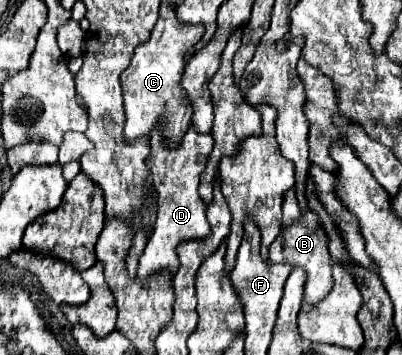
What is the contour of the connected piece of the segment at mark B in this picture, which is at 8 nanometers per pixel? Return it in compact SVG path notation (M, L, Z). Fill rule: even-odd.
M290 188L284 196L282 202L282 212L284 216L300 216L300 214L310 214L310 222L306 222L304 216L298 218L296 224L288 224L282 228L280 236L272 242L270 246L270 262L290 262L292 266L300 266L306 270L308 280L306 280L306 290L304 290L304 302L308 304L316 304L320 302L332 288L332 260L330 260L330 252L328 252L328 244L326 244L326 232L322 228L322 224L318 224L318 216L314 216L314 212L306 210L302 212L298 208L298 200L294 196L294 188Z

